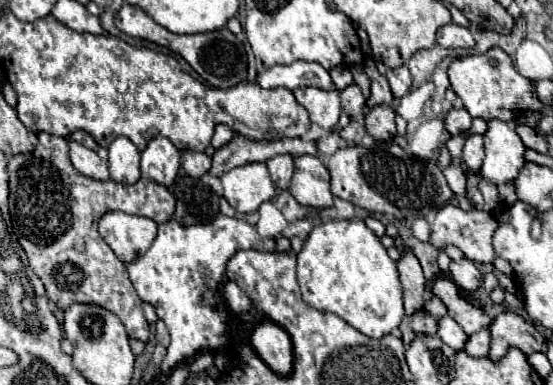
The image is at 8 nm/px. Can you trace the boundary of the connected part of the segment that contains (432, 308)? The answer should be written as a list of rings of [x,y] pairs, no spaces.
[[[432,296],[428,302],[424,302],[424,308],[426,308],[426,312],[430,312],[430,316],[434,316],[436,320],[440,320],[440,318],[446,314],[444,302],[442,302],[440,298],[436,298],[436,296]]]

